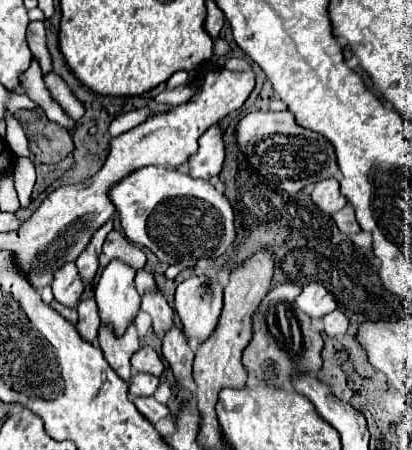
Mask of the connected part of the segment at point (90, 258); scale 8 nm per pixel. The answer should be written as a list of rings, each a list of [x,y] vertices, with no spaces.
[[[109,220],[105,226],[101,226],[101,228],[93,234],[89,246],[87,246],[87,248],[83,250],[83,254],[75,260],[77,270],[79,270],[79,276],[81,276],[81,280],[83,280],[85,286],[89,286],[89,284],[93,282],[95,274],[97,274],[99,256],[101,256],[101,246],[103,246],[103,240],[105,240],[105,236],[109,234],[111,228],[113,228],[113,222]]]

